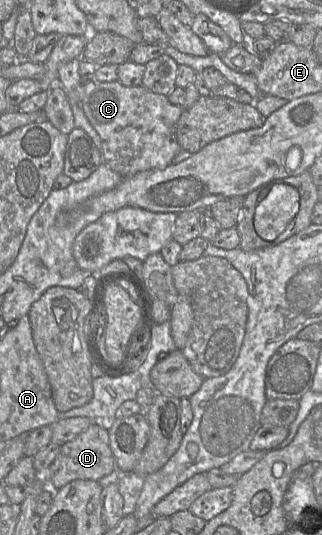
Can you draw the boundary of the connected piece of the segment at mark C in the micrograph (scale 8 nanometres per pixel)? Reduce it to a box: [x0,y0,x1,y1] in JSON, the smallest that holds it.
[81,81,183,177]

